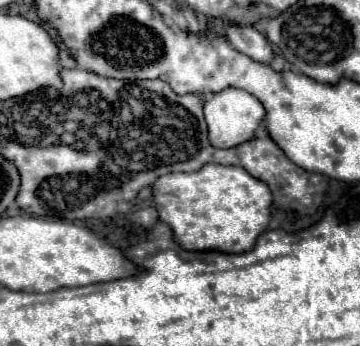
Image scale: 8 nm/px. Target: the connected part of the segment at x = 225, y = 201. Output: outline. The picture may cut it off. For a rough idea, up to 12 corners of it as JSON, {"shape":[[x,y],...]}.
{"shape":[[244,167],[158,177],[182,249],[244,253],[272,193]]}

